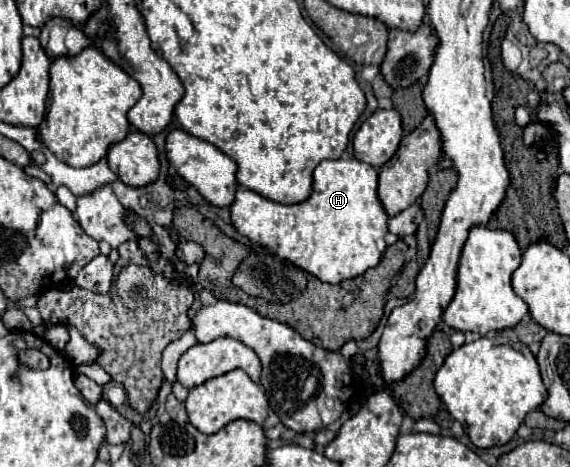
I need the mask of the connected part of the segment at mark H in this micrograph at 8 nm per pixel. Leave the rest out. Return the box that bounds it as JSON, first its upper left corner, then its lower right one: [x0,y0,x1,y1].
[231,158,387,284]

